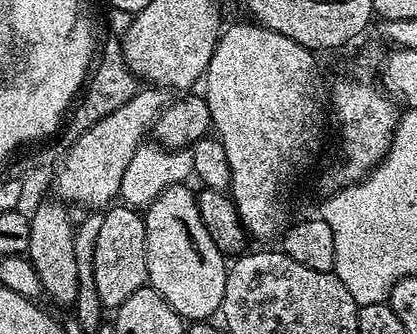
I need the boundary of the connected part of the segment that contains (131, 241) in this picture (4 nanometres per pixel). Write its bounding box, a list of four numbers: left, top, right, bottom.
[94,205,147,309]

